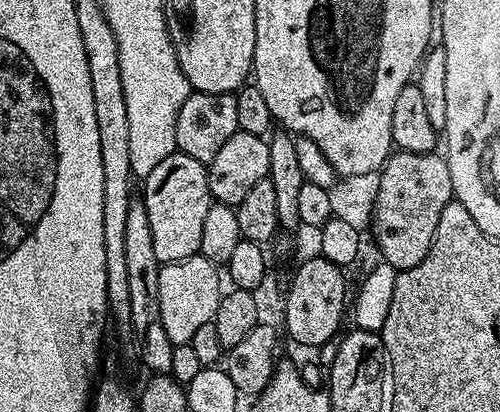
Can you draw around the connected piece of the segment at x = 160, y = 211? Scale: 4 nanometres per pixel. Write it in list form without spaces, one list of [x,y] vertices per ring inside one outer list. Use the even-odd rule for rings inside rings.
[[[177,150],[173,155],[164,157],[164,161],[160,161],[160,165],[156,165],[156,169],[152,169],[144,180],[144,202],[148,209],[148,225],[152,225],[152,245],[162,263],[184,261],[201,252],[204,217],[208,217],[212,202],[206,168],[207,164],[196,161],[196,157],[188,157]]]

